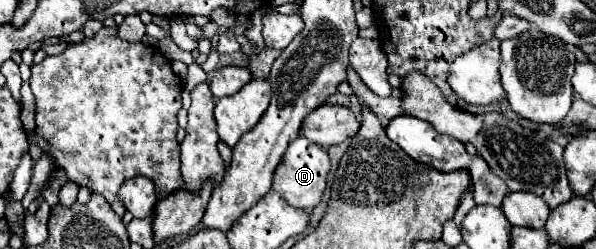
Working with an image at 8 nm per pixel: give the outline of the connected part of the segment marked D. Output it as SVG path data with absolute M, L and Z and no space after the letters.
M298 136L296 140L292 140L288 144L286 154L282 156L282 162L278 164L276 172L274 172L274 184L272 190L278 192L288 204L296 206L296 208L304 208L304 210L312 210L314 206L320 204L324 190L326 190L326 180L328 180L328 172L330 172L330 158L328 152L324 148L320 148L318 144L310 142L304 136Z

